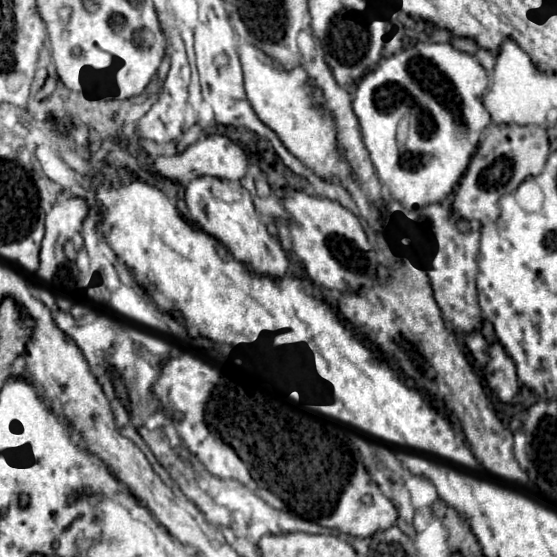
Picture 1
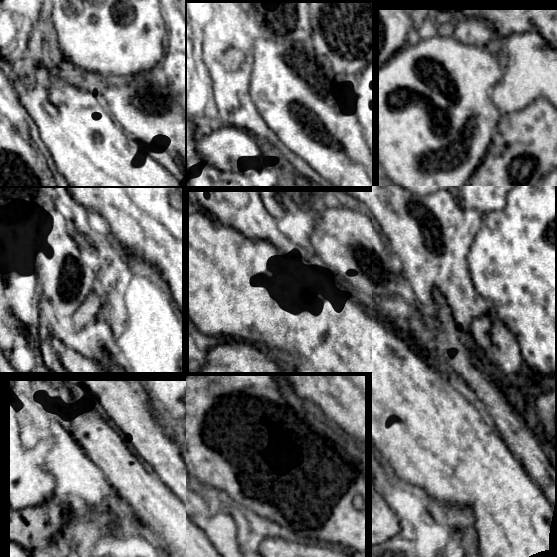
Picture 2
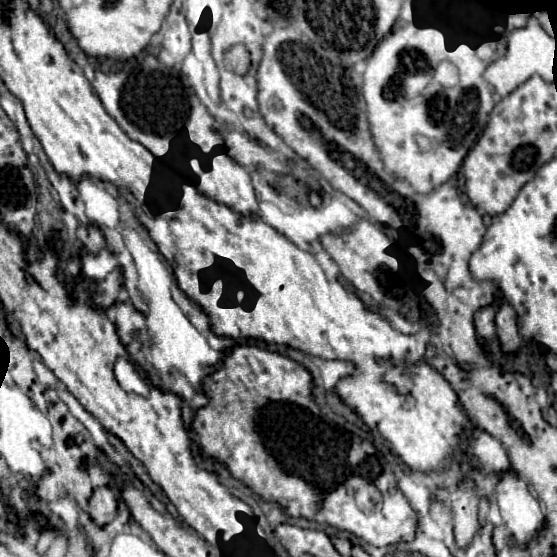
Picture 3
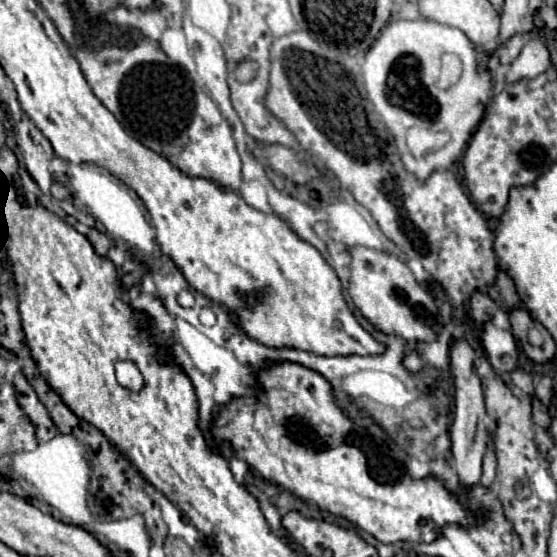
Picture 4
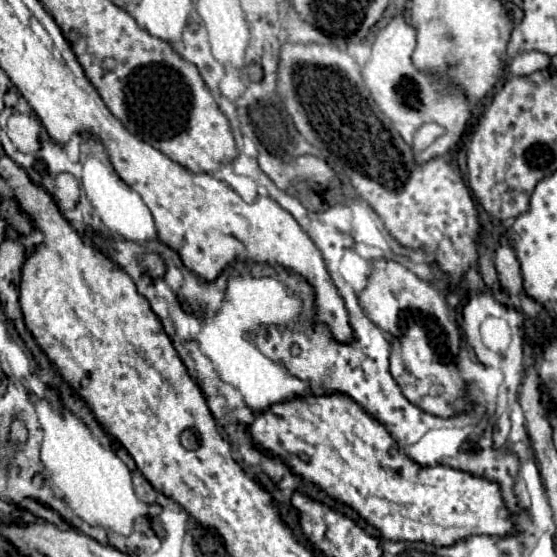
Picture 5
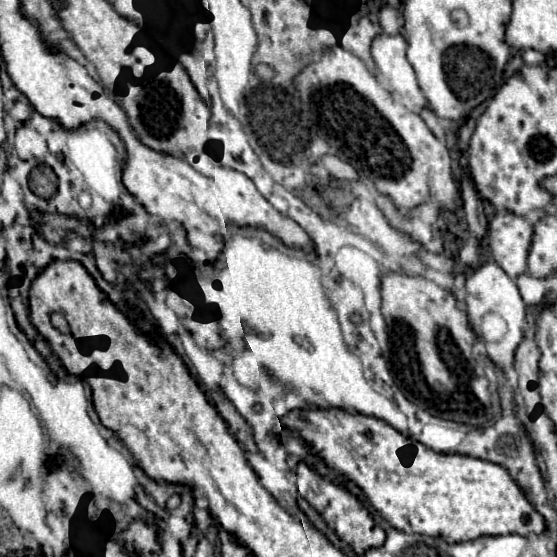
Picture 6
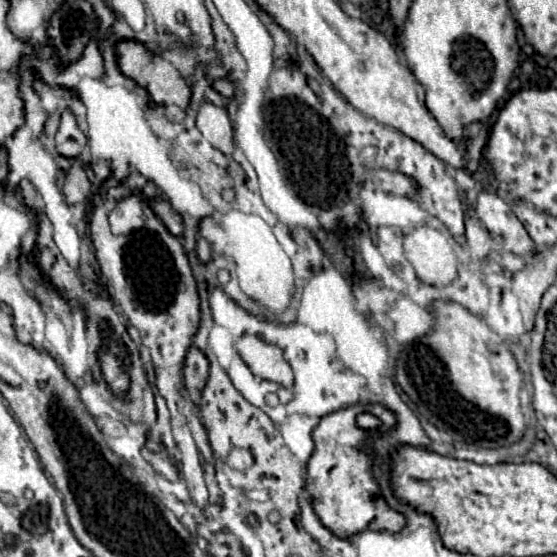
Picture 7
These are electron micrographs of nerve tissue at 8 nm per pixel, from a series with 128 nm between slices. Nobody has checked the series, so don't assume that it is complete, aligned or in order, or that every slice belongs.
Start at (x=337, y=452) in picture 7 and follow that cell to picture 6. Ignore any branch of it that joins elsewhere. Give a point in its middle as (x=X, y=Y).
(x=344, y=513)

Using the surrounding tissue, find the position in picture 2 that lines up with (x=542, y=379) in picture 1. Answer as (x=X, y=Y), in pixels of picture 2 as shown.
(x=546, y=366)

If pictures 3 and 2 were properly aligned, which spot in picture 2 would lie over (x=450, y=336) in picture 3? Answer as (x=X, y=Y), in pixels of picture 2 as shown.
(x=448, y=336)

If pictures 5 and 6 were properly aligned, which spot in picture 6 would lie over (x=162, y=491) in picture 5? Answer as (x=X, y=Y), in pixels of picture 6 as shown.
(x=163, y=499)

